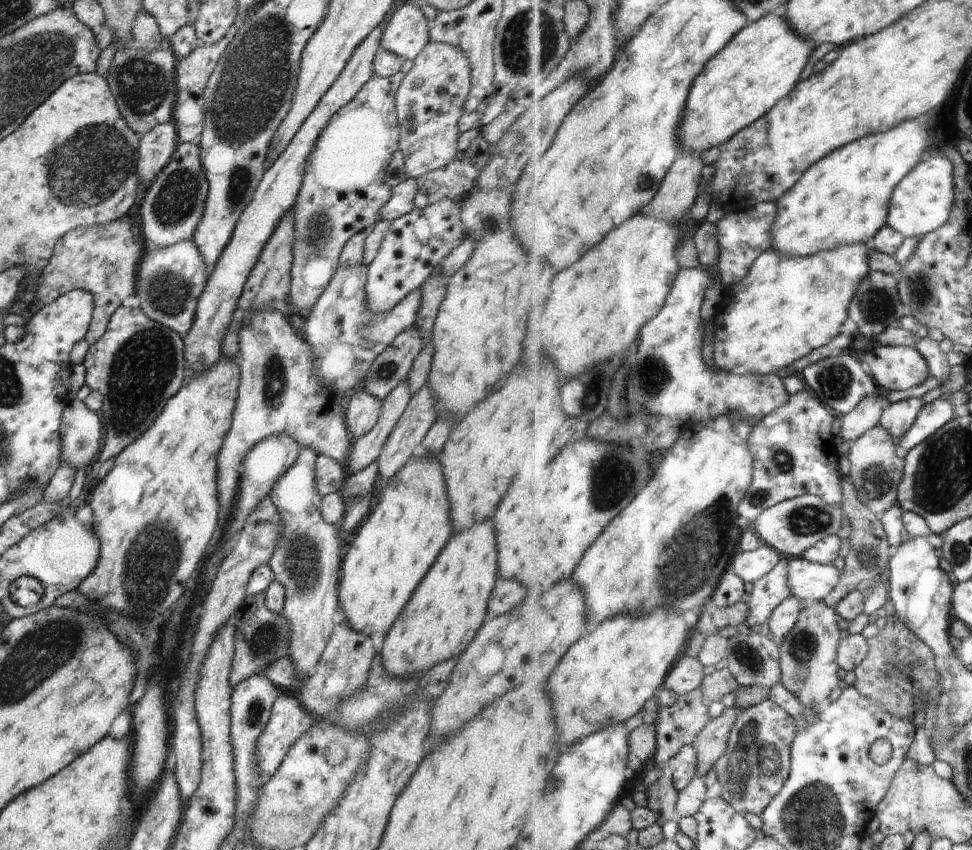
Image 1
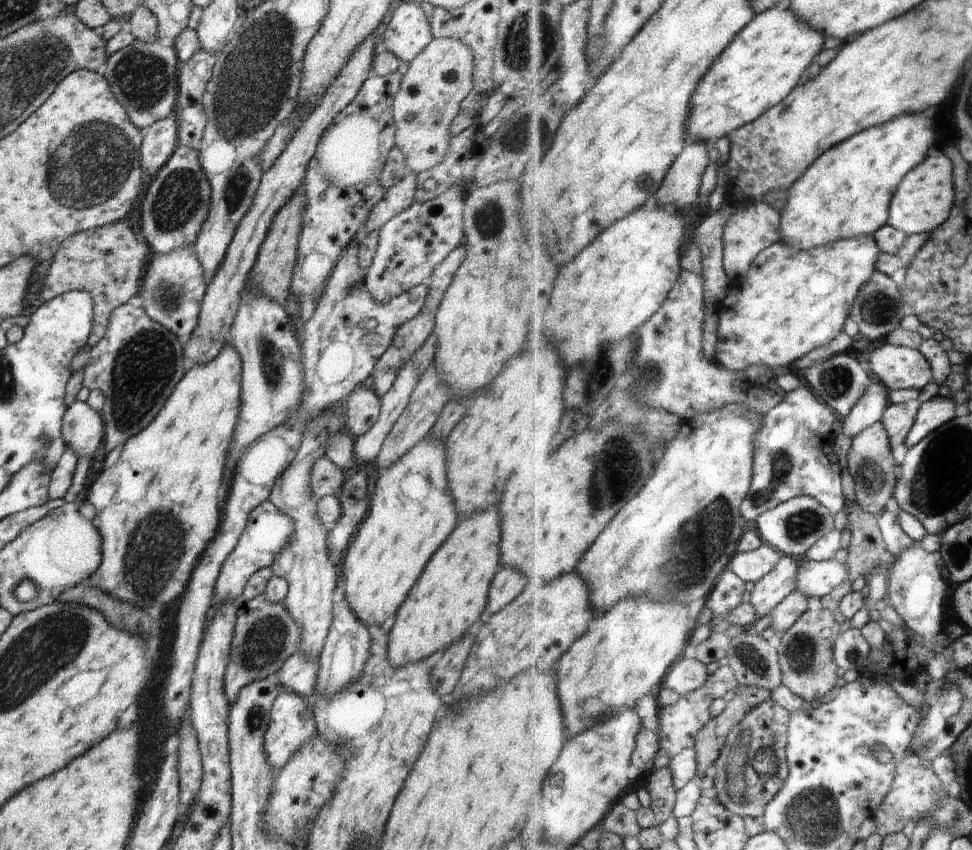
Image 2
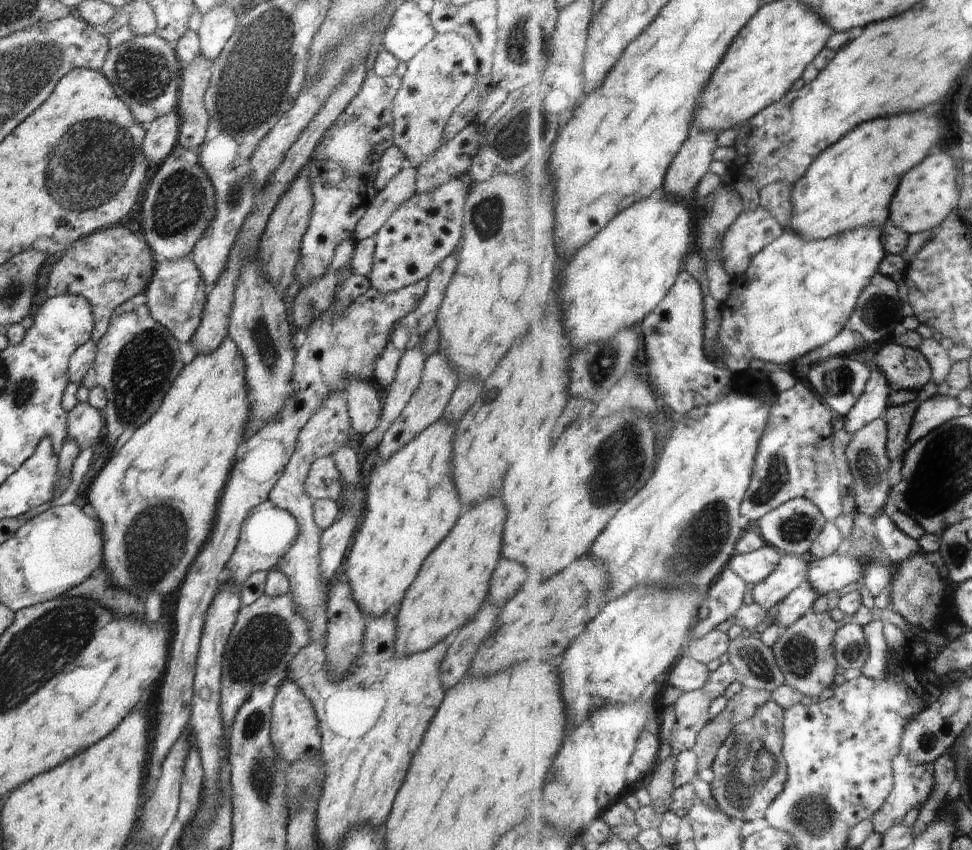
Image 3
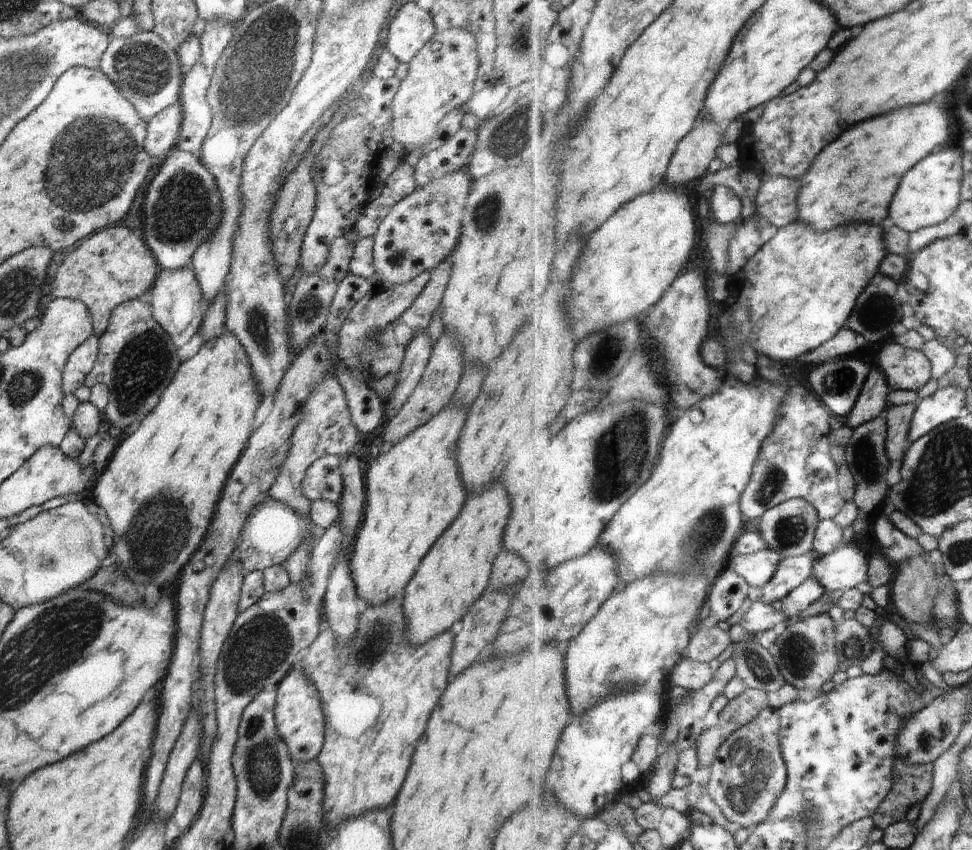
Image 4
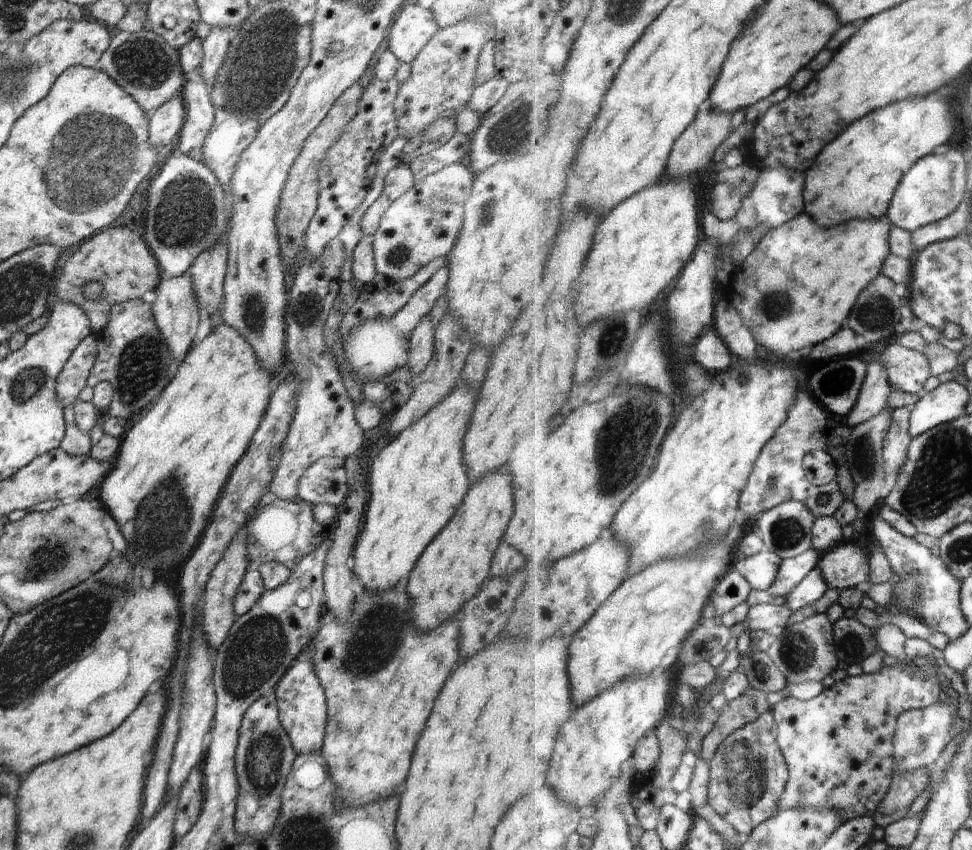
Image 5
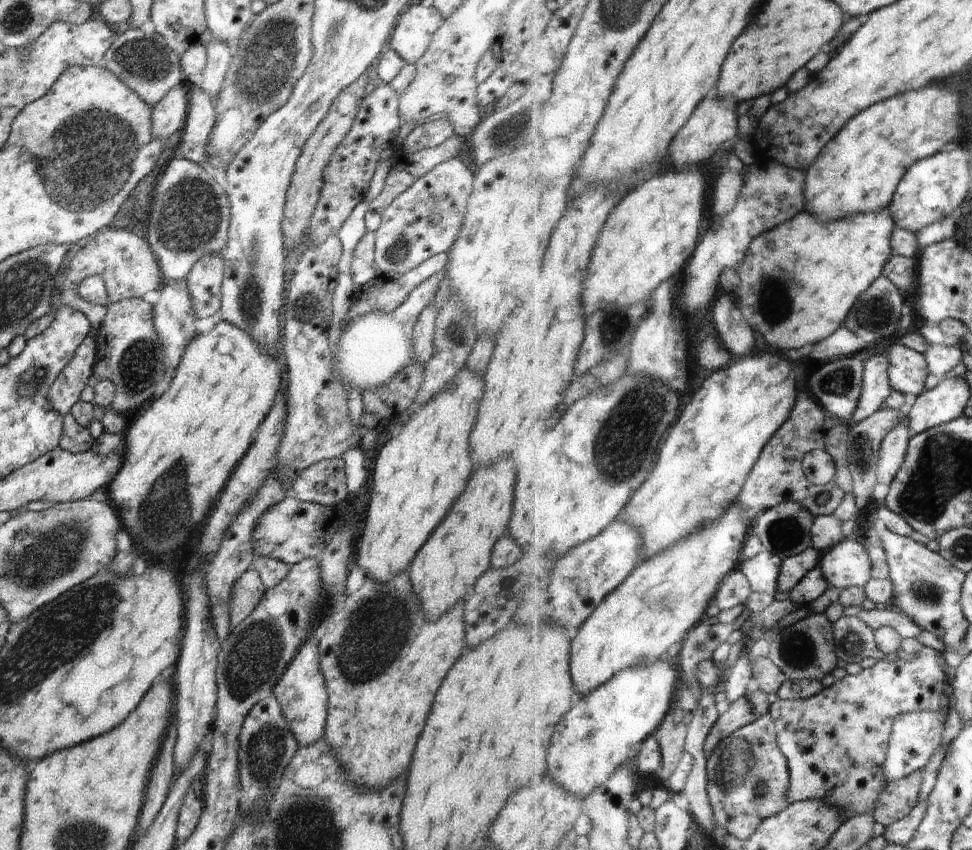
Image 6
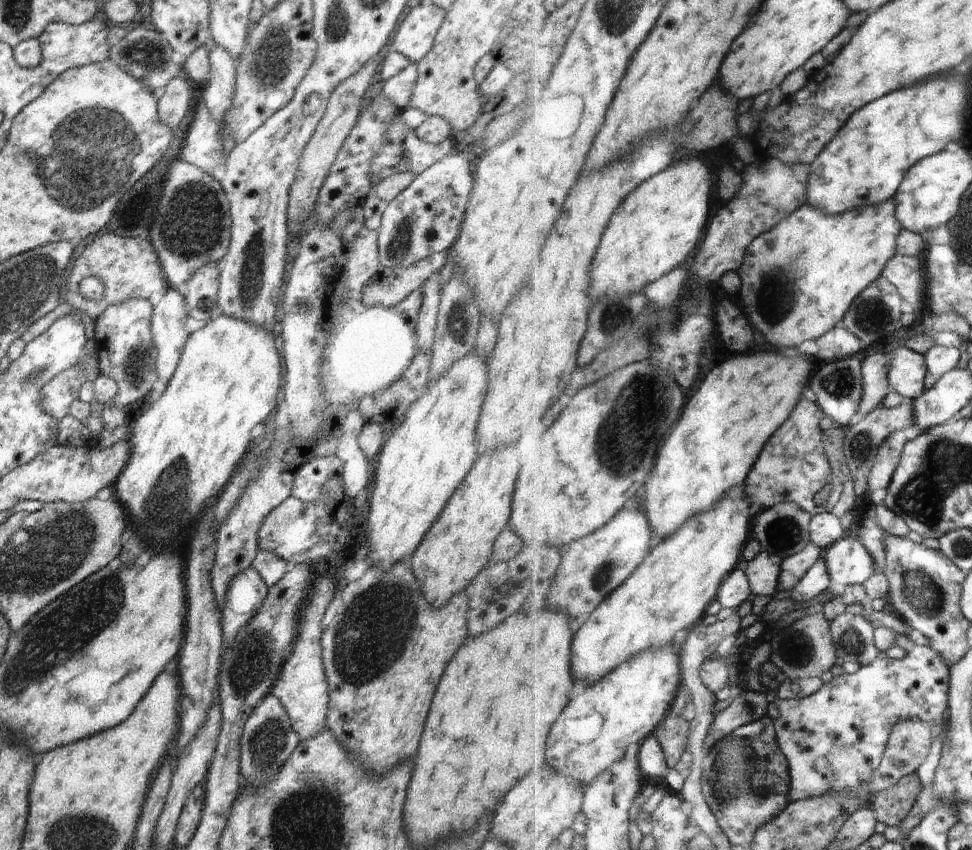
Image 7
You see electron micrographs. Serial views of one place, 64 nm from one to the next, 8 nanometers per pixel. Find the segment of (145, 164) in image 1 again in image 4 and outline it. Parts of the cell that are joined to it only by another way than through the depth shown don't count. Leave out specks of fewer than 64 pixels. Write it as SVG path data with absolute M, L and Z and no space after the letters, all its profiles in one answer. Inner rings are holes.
M180 103L168 106L160 114L147 121L147 135L144 140L144 152L148 156L158 156L159 163L162 154L166 156L169 150L177 145L182 122L182 106Z

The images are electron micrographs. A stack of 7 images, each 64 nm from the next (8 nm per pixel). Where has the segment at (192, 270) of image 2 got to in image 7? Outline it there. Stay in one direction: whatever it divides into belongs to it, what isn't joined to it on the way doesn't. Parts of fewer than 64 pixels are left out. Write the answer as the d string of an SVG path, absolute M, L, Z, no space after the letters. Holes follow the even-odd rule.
M170 286L160 302L153 307L150 328L156 344L156 373L164 384L168 384L174 374L182 349L190 336L186 330L190 316L184 297Z

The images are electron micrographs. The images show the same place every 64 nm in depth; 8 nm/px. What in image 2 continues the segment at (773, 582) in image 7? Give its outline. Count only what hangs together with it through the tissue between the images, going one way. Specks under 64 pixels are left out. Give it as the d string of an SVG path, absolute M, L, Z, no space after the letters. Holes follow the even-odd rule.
M765 543L761 548L751 552L740 552L732 560L730 570L745 582L759 583L771 574L783 560L784 554L779 553L771 545Z

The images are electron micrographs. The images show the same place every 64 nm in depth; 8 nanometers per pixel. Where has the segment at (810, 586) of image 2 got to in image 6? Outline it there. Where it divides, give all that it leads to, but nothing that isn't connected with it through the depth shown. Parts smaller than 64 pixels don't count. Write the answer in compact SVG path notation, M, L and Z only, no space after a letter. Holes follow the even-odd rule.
M845 538L822 555L822 570L832 587L865 587L874 576L874 563L865 544Z

